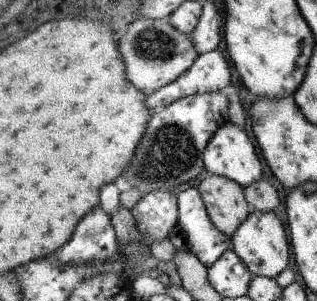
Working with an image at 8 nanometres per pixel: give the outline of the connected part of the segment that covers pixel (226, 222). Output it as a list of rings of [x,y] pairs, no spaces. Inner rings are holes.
[[[208,174],[197,190],[203,196],[208,214],[213,214],[214,225],[228,238],[231,238],[252,212],[247,196],[244,194],[244,187],[233,179]]]

